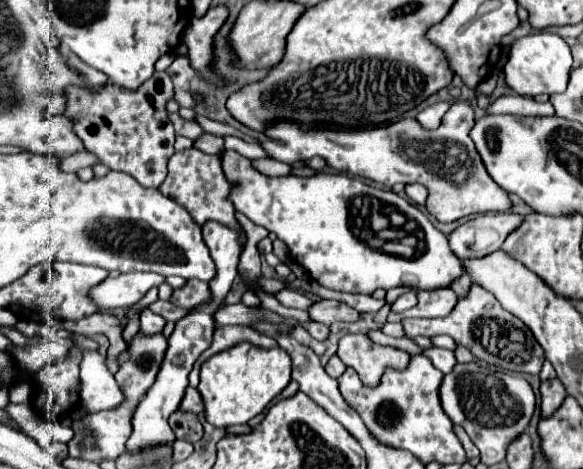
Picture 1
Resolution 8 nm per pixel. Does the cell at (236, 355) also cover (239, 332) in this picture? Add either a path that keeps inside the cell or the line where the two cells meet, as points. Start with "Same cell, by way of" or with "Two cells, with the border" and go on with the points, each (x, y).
Two cells, with the border (200, 371), (201, 366), (213, 354), (223, 352), (223, 350), (239, 344), (239, 342), (247, 341), (266, 349), (277, 347)

